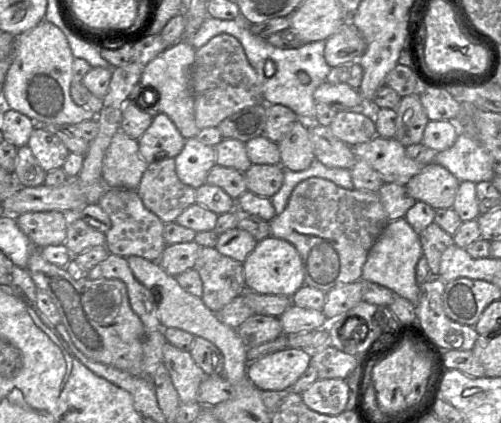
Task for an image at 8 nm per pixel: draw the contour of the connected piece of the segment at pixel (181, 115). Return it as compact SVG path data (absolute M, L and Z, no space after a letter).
M179 40L144 66L139 82L143 87L153 87L159 92L157 114L167 115L185 139L195 138L200 131L195 122L193 91L190 83L195 51L188 40Z

